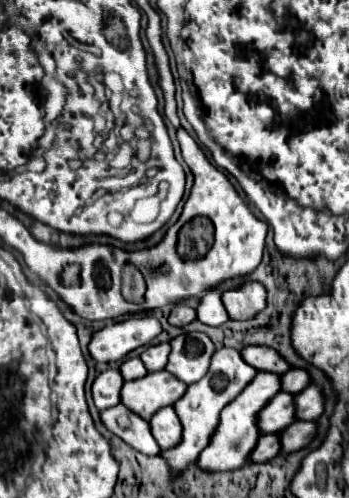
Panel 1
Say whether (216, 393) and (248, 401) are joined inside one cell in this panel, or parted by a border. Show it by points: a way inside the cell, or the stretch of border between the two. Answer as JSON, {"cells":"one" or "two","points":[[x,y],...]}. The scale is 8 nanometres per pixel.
{"cells":"two","points":[[221,415],[224,407],[227,407],[234,399],[237,399],[238,395],[241,395],[242,391],[252,382]]}

